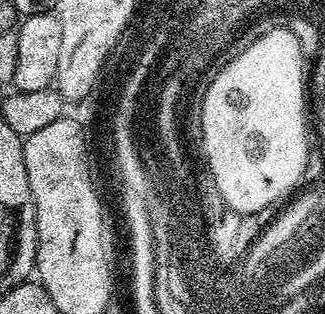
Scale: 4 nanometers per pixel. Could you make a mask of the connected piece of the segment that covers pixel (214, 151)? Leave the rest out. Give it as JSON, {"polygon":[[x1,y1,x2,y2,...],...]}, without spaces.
{"polygon":[[274,27,253,43,249,43,249,47,245,47,245,51,241,51,241,55,237,55,237,59,233,59,229,63,227,73,222,73,219,76,219,81,209,83,201,107,201,131,203,132,201,153,202,156,207,156,206,168,210,170,211,176,215,180,218,197,224,200,233,213,238,215,259,213,262,209,277,204,282,197,288,196,287,198,290,198,300,188,301,182,304,180,303,172,309,158,309,152,307,152,307,101,303,98,303,45,299,42,298,35,290,33,287,29]]}

